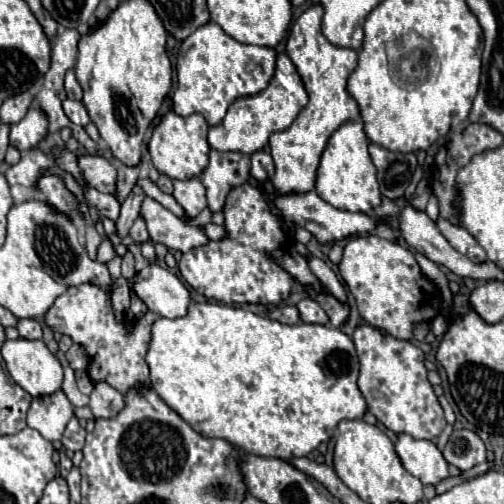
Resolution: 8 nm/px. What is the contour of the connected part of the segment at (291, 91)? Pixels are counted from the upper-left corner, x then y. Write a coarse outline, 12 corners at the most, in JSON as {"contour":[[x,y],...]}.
{"contour":[[277,57],[269,87],[237,99],[209,127],[217,151],[261,151],[309,99],[295,65]]}

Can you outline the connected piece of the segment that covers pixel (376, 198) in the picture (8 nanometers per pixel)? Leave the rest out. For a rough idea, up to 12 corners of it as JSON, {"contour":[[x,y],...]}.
{"contour":[[363,123],[321,155],[317,195],[343,211],[381,203]]}

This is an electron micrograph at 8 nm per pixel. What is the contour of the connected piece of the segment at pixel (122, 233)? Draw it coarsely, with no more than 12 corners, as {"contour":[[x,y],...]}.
{"contour":[[133,187],[115,221],[117,237],[129,235],[145,193]]}

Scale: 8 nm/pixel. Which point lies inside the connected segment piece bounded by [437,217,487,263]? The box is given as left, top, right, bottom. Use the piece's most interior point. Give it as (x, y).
(459, 238)

